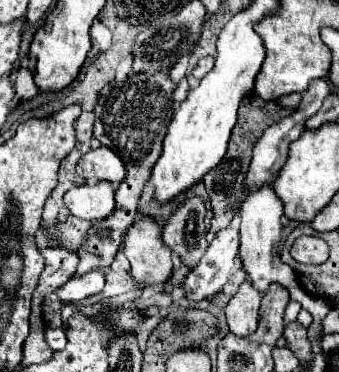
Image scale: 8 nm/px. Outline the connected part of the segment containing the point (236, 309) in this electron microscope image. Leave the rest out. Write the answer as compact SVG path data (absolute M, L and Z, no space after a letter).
M244 281L238 289L238 293L230 299L230 303L224 307L226 323L232 335L236 337L248 337L258 327L258 309L260 309L262 295L250 287L250 281Z

